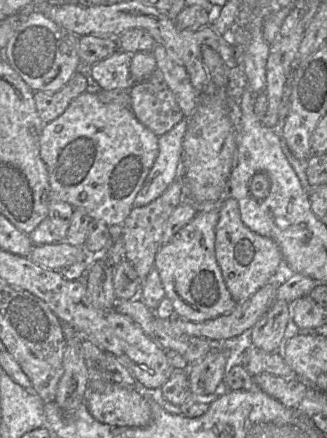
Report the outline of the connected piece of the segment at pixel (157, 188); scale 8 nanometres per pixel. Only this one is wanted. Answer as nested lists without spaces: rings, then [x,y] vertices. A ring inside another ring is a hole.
[[[183,118],[171,130],[158,136],[158,155],[144,181],[143,186],[137,193],[133,207],[141,207],[158,198],[168,186],[182,177],[182,142],[188,125],[188,119]]]

